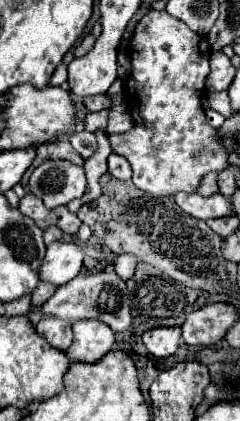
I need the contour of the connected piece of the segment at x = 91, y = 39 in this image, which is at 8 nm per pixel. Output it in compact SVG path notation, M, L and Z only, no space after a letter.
M96 23L96 25L92 27L92 31L82 39L82 43L74 49L74 57L82 57L82 55L86 55L86 53L94 47L98 35L100 35L100 23Z

